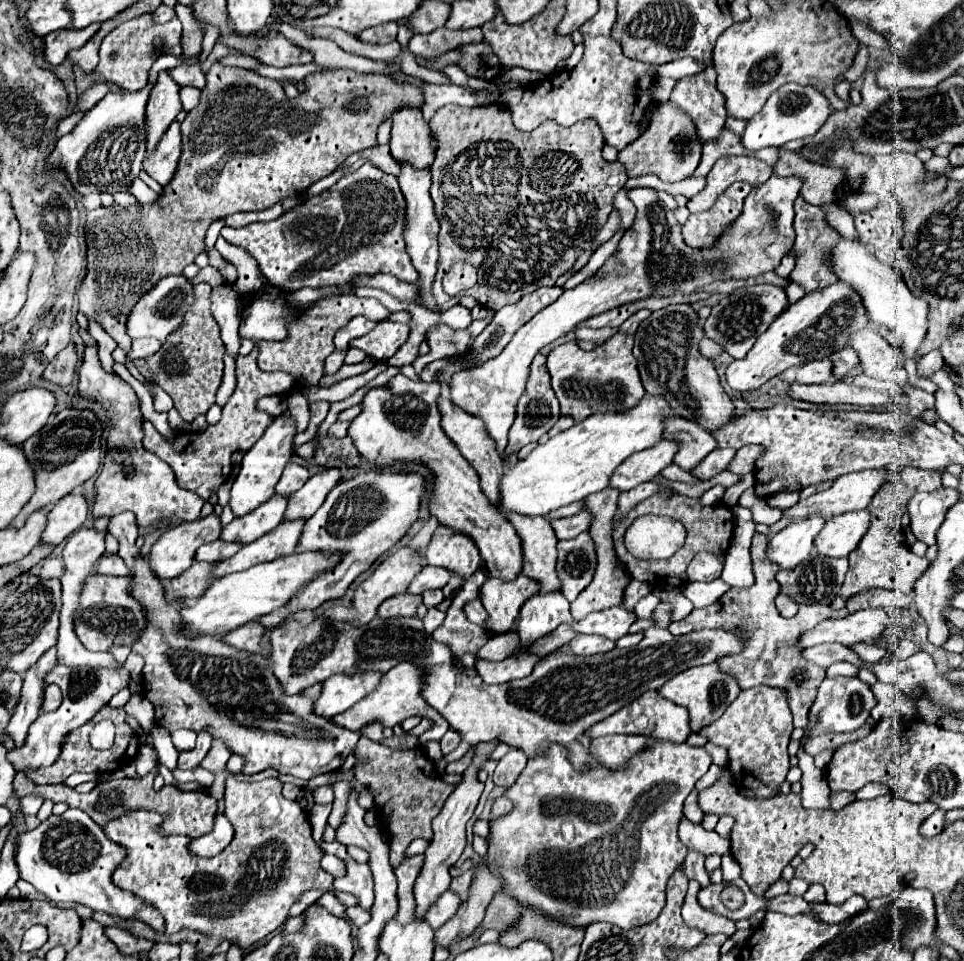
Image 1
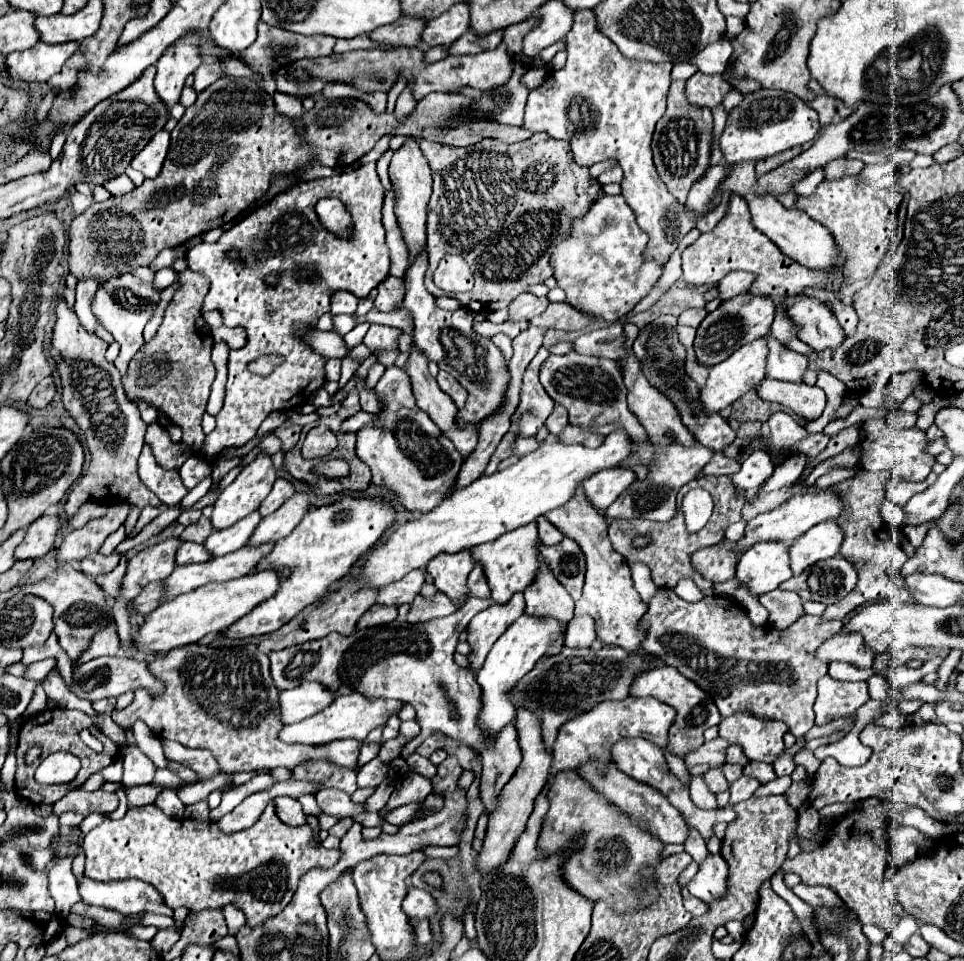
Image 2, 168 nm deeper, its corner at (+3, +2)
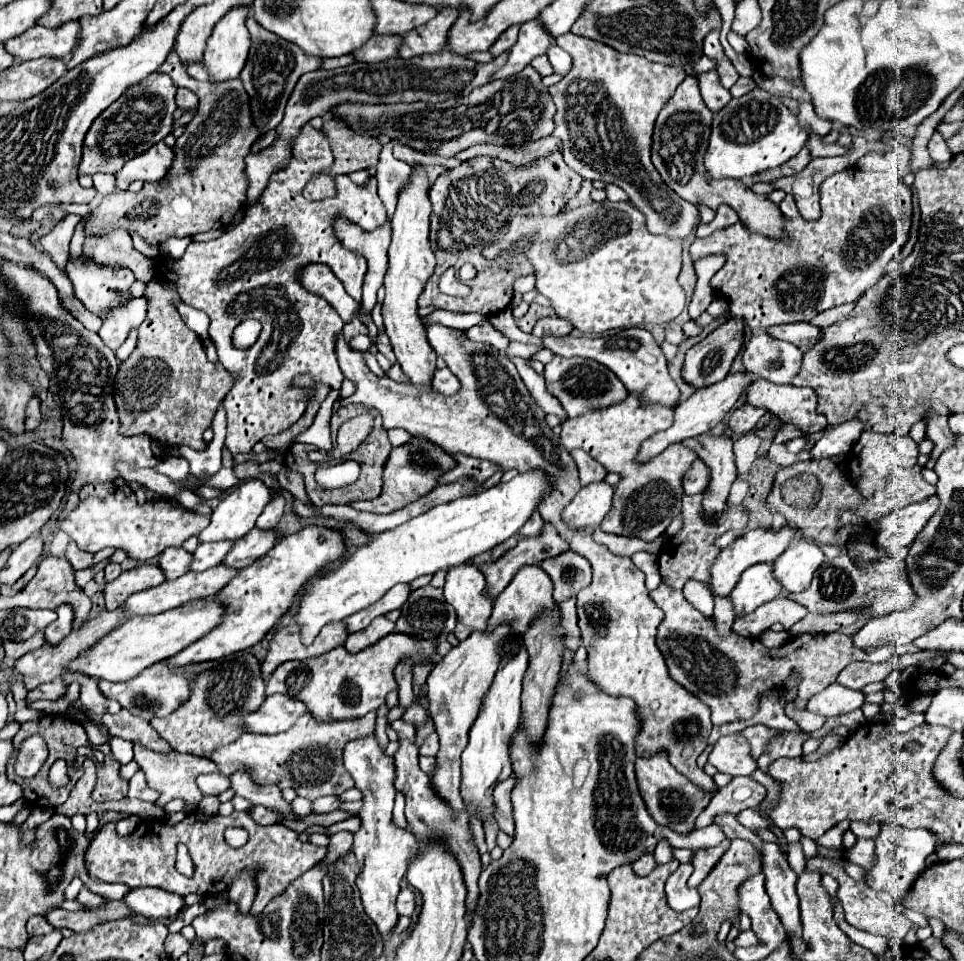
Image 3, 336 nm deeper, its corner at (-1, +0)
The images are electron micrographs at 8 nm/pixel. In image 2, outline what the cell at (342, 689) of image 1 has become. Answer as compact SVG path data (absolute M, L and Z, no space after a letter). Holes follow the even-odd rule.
M300 683L296 689L280 693L280 703L282 703L280 719L284 721L284 725L292 725L296 721L302 721L304 717L310 717L312 713L320 713L320 709L332 705L334 699L336 693L324 689L324 685Z

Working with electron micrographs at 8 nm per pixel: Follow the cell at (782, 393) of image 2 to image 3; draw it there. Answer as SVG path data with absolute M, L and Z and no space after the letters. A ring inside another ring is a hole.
M754 379L746 389L746 403L764 407L780 421L796 425L802 433L818 433L828 423L816 411L816 393L808 387L776 385L766 379Z

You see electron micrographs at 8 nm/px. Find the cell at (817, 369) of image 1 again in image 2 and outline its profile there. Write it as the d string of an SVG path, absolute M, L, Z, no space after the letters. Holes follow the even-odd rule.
M774 337L768 339L768 347L770 347L770 355L768 355L768 367L766 367L766 375L778 379L778 381L792 381L792 383L800 383L806 369L808 369L808 361L804 355L786 349L784 345L780 345Z

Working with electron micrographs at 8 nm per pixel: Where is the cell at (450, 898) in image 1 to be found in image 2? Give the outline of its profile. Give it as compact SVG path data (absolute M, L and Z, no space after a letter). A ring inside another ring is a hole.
M410 887L408 889L408 897L402 903L402 909L406 911L408 917L422 921L422 919L430 919L432 915L438 913L438 903L428 891Z

